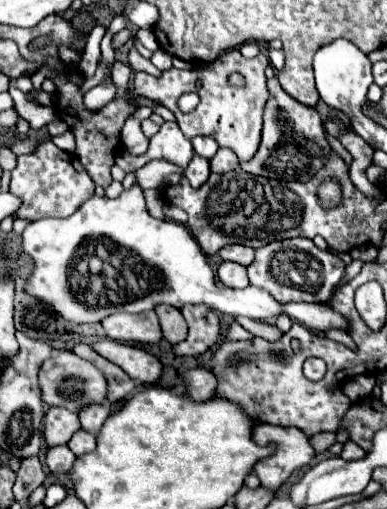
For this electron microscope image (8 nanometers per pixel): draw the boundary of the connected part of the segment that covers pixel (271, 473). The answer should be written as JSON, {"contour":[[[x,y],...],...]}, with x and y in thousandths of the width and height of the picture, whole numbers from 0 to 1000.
{"contour":[[[667,833],[656,845],[656,864],[682,876],[698,868],[718,872],[708,896],[672,904],[656,916],[656,931],[672,939],[687,963],[713,967],[760,923],[786,919],[822,896],[801,861],[775,841],[724,841],[698,833]]]}

